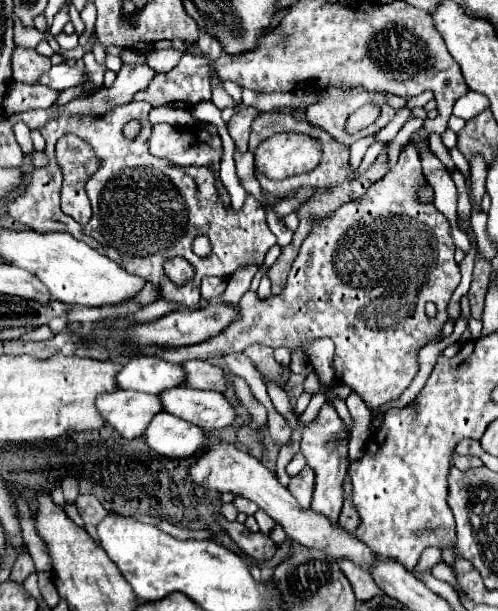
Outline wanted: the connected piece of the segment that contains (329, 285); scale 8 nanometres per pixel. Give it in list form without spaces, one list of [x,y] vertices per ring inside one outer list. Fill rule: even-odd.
[[[409,146],[399,154],[397,166],[383,180],[373,184],[365,196],[341,206],[323,222],[323,230],[317,230],[317,236],[309,236],[303,242],[289,272],[287,288],[281,296],[269,298],[269,322],[231,322],[231,326],[221,330],[219,336],[213,336],[201,344],[175,350],[151,346],[145,350],[145,354],[163,356],[163,360],[183,364],[187,360],[211,360],[233,352],[243,352],[249,344],[267,344],[273,350],[287,346],[291,352],[301,350],[307,356],[307,344],[311,340],[331,338],[335,344],[335,378],[355,390],[369,410],[399,398],[419,372],[419,350],[441,336],[441,328],[447,322],[447,304],[461,282],[459,264],[453,260],[456,247],[451,238],[451,226],[433,204],[419,204],[415,200],[419,184],[419,152]],[[339,260],[343,260],[343,274],[337,266]],[[427,302],[437,306],[435,318],[425,314]]]

